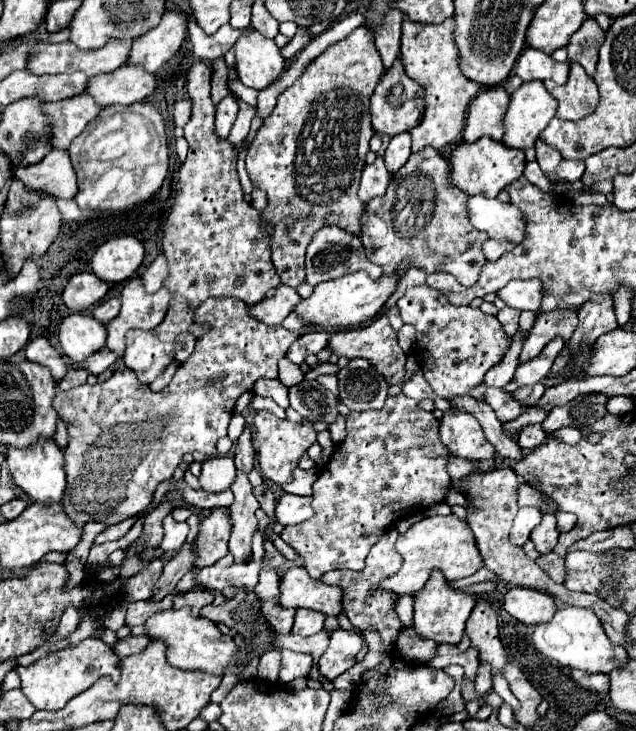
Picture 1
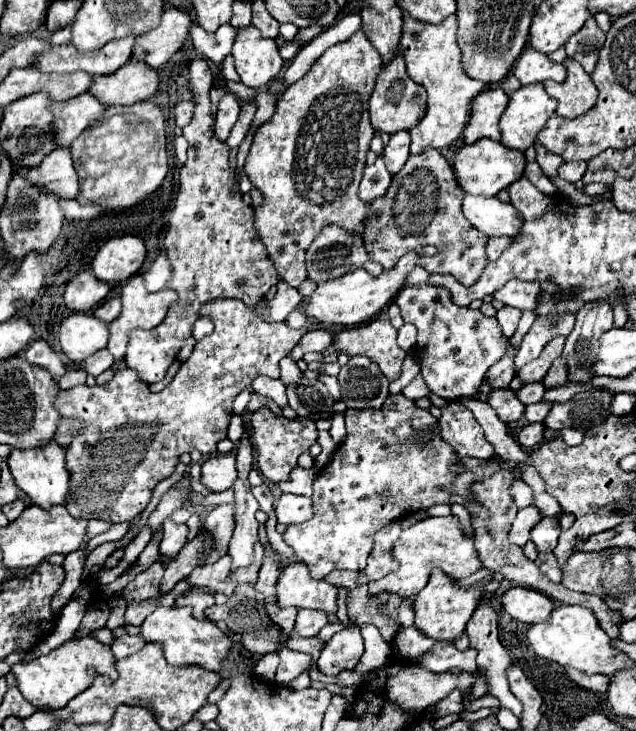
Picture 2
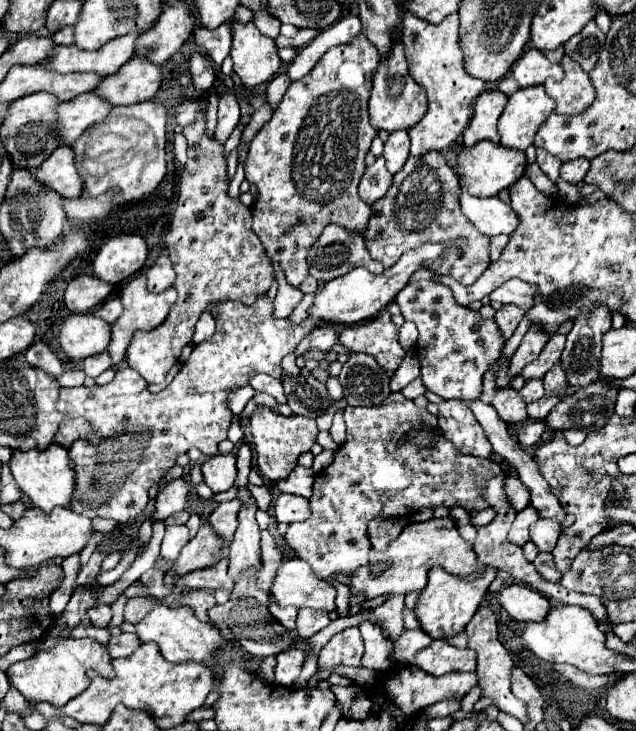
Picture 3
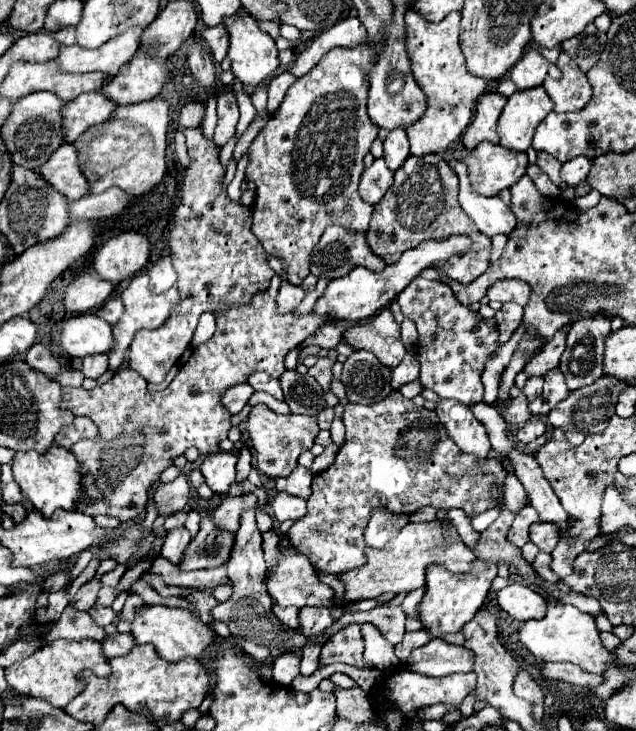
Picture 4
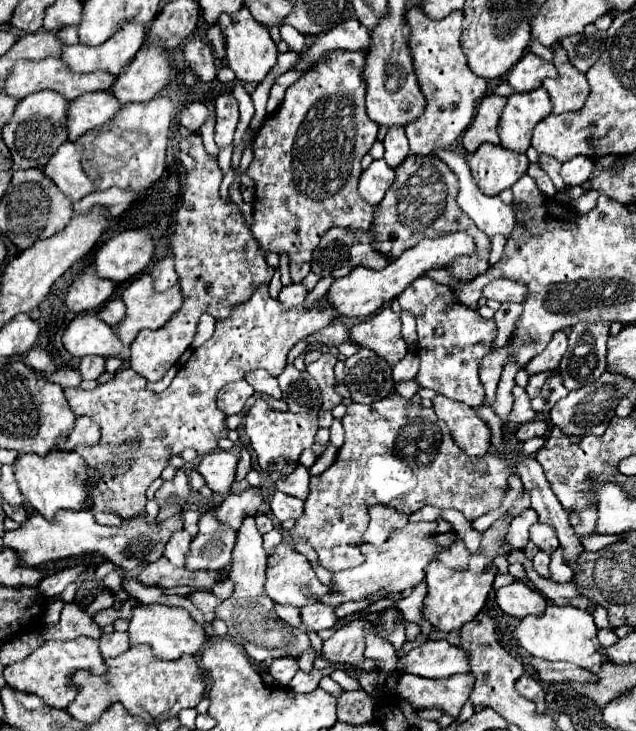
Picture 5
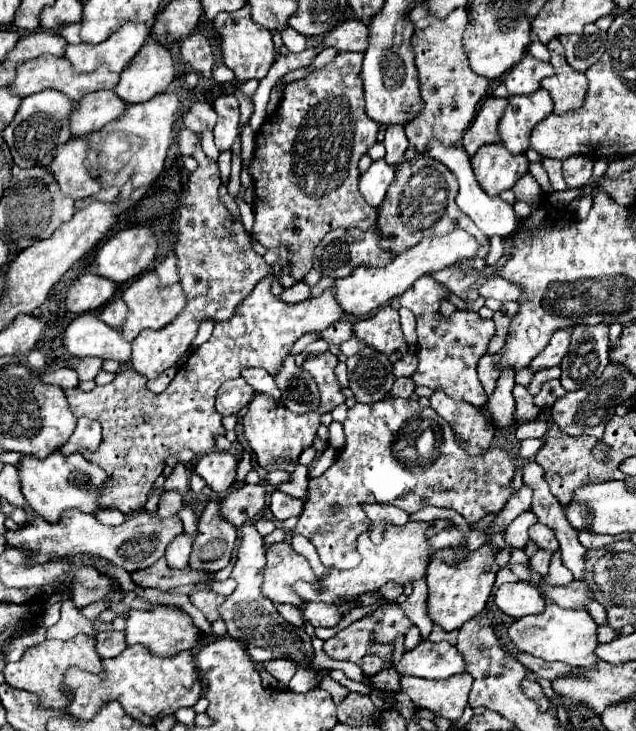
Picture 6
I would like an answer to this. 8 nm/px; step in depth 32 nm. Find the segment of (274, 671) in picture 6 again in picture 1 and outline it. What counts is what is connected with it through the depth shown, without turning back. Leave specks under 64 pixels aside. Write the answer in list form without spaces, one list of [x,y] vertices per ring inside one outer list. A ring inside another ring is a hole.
[[[282,650],[282,670],[280,670],[280,680],[284,684],[308,676],[312,668],[312,656],[310,654],[300,654],[292,650]]]

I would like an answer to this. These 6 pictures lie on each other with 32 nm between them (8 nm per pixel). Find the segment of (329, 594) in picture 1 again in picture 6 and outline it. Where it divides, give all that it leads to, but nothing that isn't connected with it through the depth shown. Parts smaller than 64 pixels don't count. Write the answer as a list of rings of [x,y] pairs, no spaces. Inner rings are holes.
[[[288,542],[274,544],[266,552],[268,564],[264,568],[264,584],[262,592],[268,596],[274,604],[292,604],[292,606],[302,606],[304,598],[300,598],[294,592],[296,582],[308,582],[314,588],[320,588],[318,578],[314,576],[308,560],[292,550]]]

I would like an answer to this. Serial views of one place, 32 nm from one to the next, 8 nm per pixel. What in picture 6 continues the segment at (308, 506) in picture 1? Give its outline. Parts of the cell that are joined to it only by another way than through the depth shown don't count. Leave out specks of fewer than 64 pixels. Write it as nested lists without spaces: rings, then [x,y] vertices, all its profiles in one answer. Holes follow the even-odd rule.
[[[276,490],[270,498],[270,510],[272,510],[274,518],[280,522],[284,522],[286,518],[292,518],[292,516],[300,516],[302,508],[304,508],[302,500],[292,498],[280,490]]]

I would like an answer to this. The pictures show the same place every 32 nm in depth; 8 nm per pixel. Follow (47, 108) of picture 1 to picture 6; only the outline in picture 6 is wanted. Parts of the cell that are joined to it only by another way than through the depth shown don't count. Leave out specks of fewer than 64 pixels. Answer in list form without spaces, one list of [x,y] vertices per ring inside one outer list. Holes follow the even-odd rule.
[[[114,90],[108,92],[92,92],[88,96],[82,96],[76,102],[76,108],[72,110],[72,138],[86,136],[92,132],[98,132],[104,124],[124,114],[124,102],[116,96]]]

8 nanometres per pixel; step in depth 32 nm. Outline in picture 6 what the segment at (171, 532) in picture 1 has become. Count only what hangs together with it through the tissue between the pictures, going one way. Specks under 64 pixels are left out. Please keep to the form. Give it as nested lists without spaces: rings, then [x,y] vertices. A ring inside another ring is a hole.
[[[182,532],[178,534],[166,548],[166,560],[172,568],[178,568],[178,570],[186,570],[188,568],[188,556],[192,552],[192,536]]]

